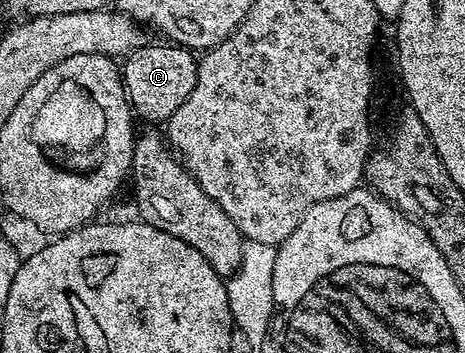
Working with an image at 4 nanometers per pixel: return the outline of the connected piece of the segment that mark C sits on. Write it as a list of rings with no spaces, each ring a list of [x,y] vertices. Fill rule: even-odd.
[[[166,41],[158,42],[162,43],[151,42],[131,51],[120,67],[122,84],[126,86],[133,114],[139,120],[147,119],[150,125],[165,124],[172,113],[176,113],[176,109],[188,101],[188,93],[192,93],[192,88],[196,86],[198,72],[198,59],[191,48],[171,45]]]

